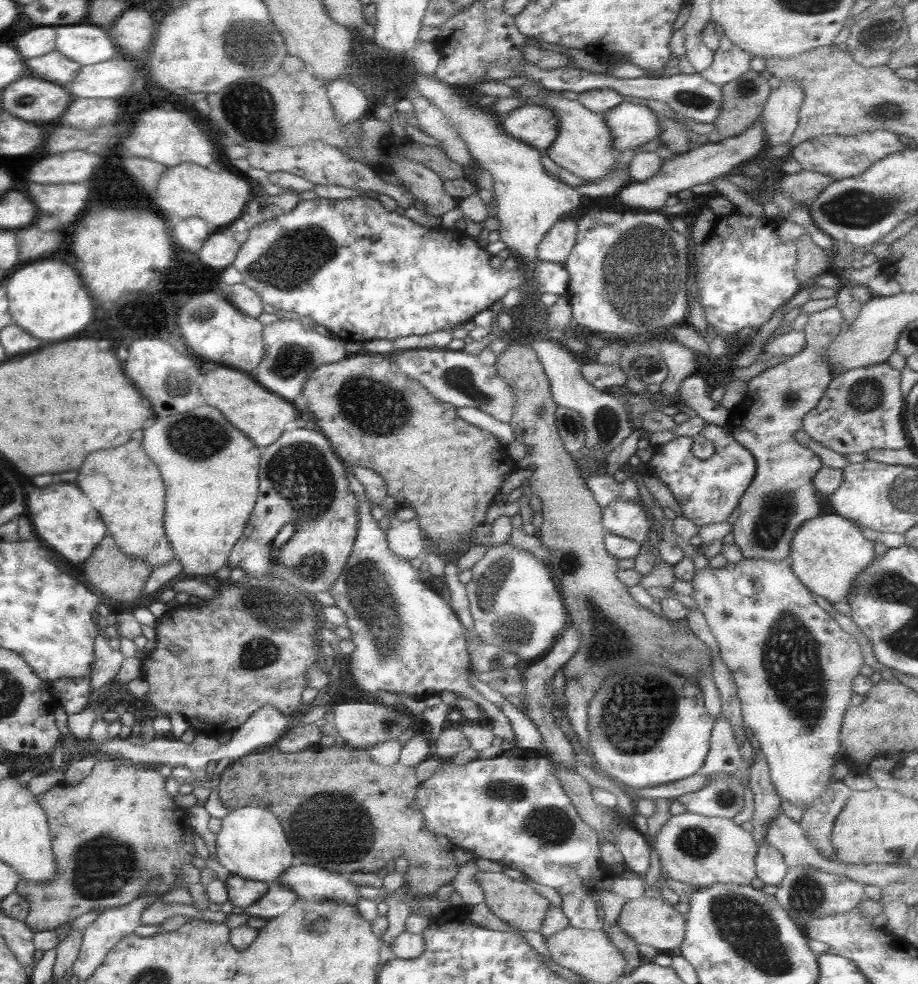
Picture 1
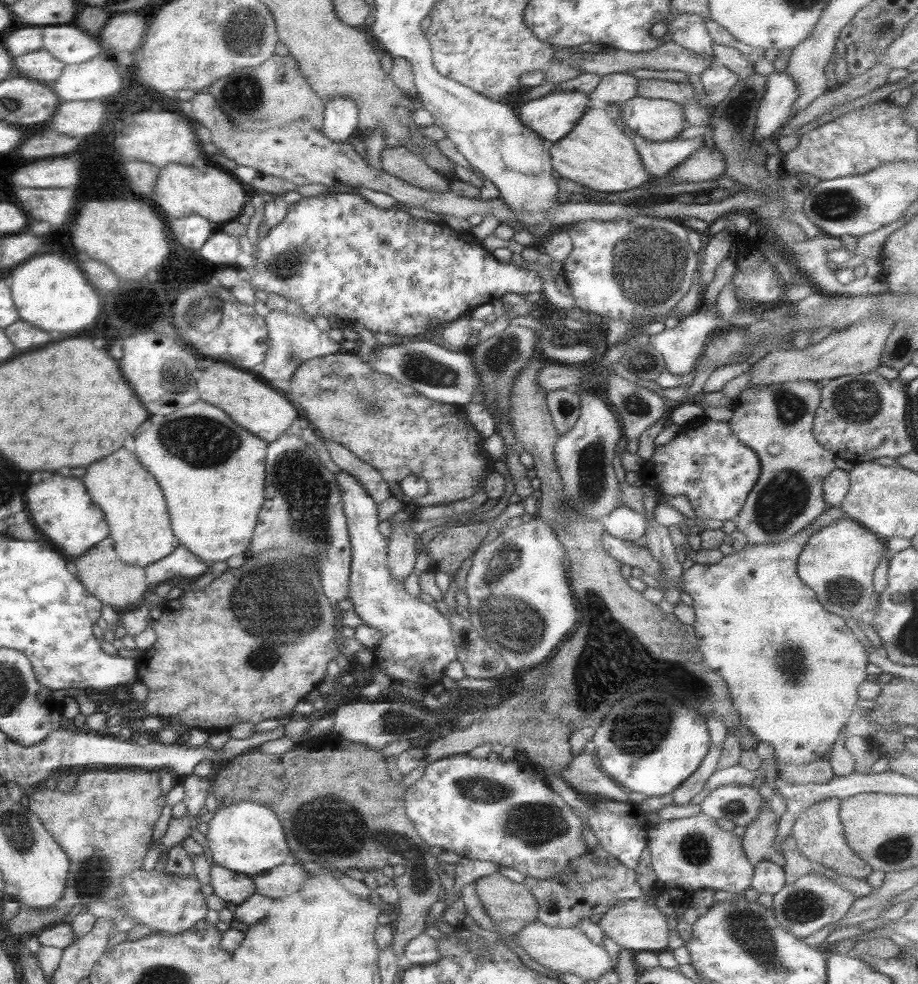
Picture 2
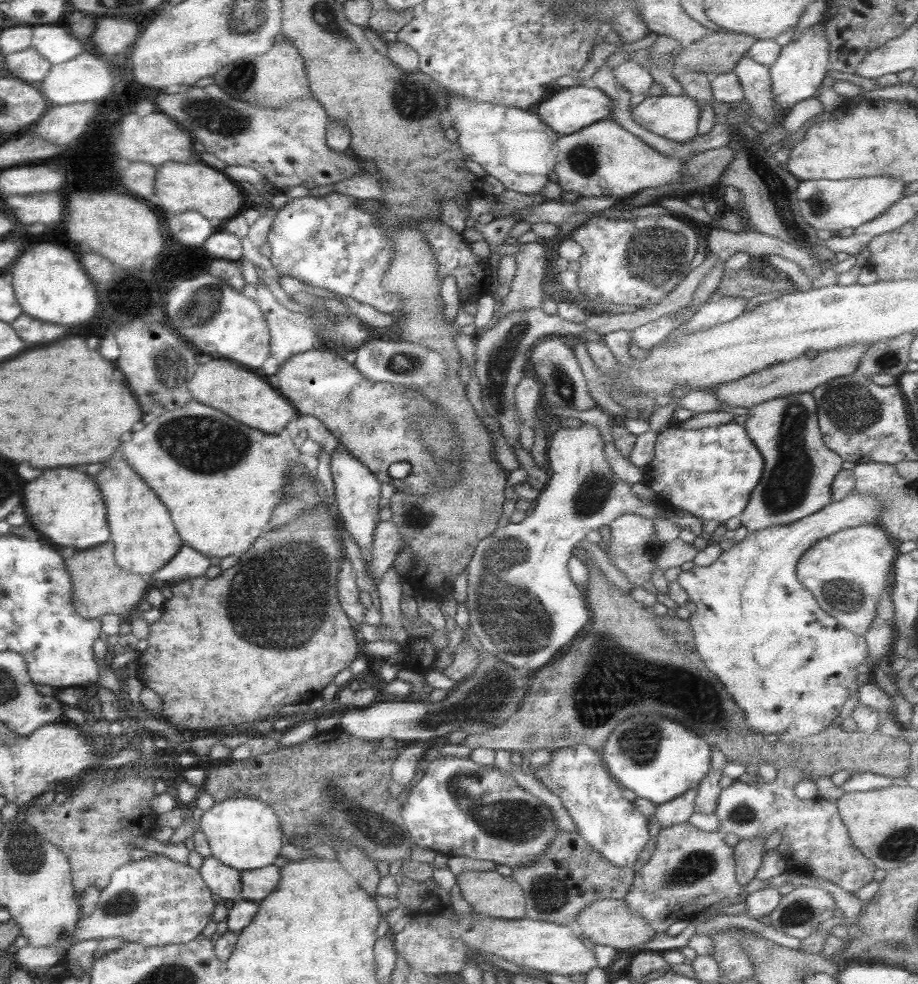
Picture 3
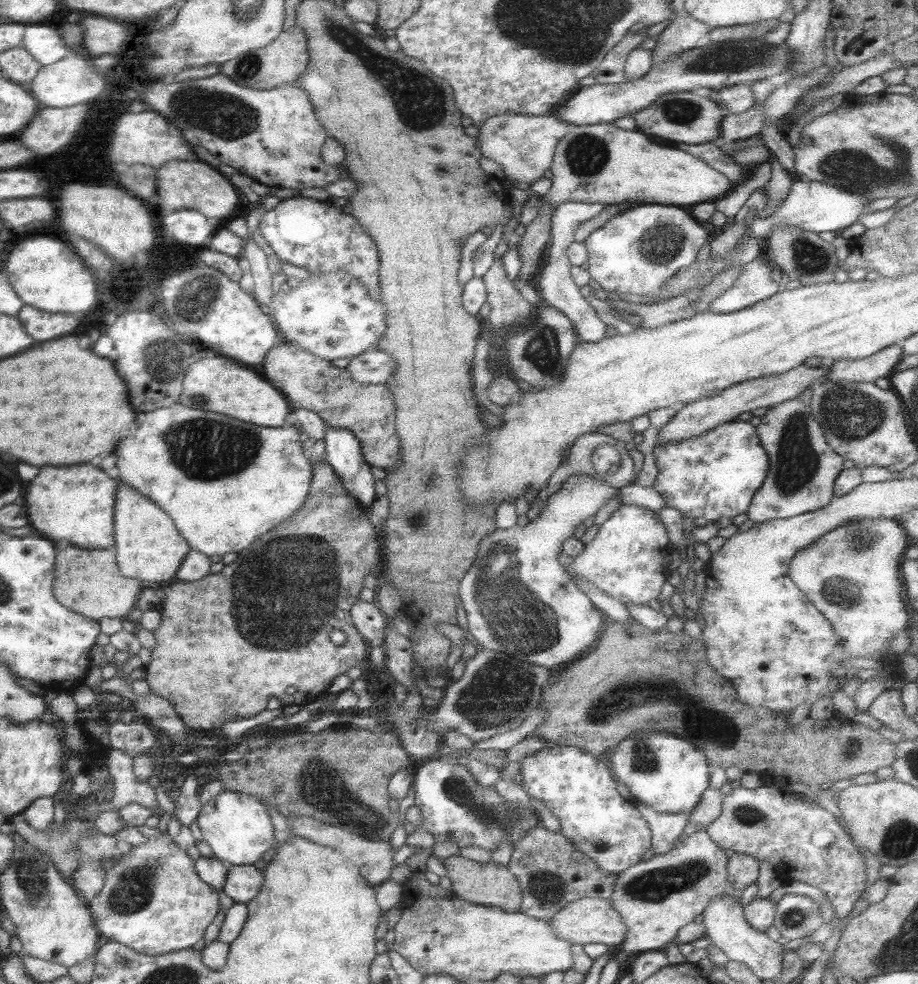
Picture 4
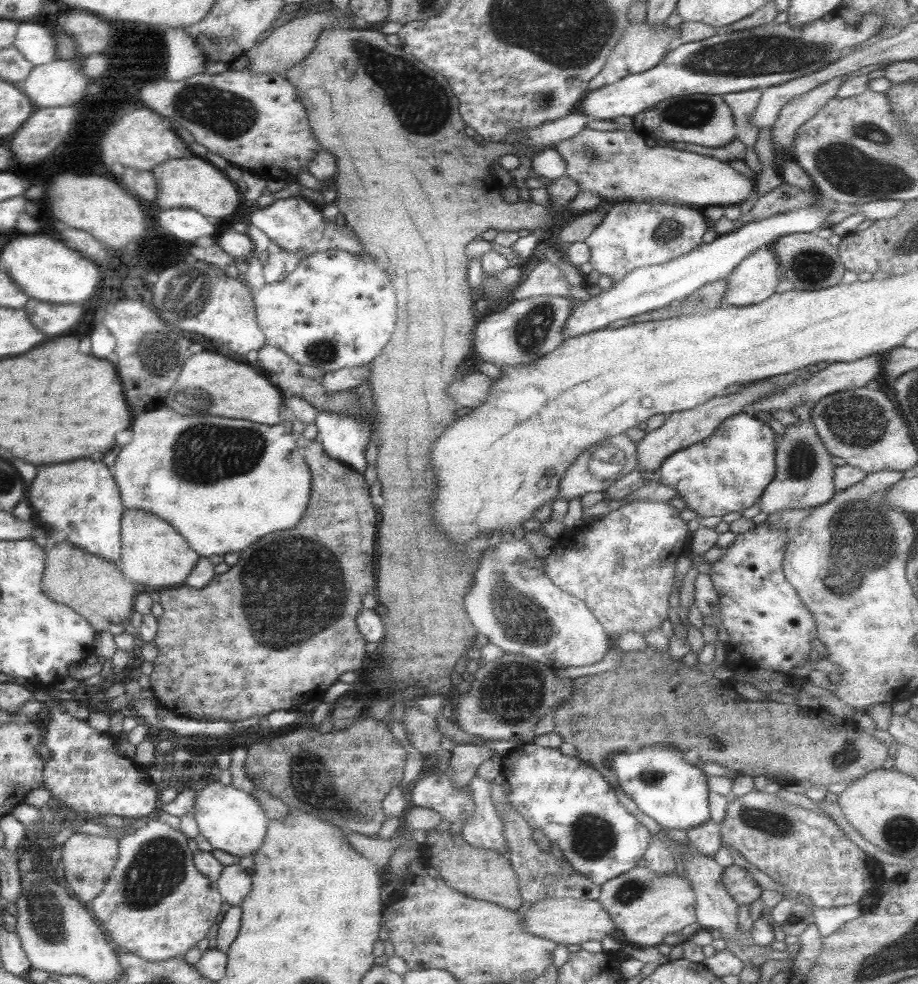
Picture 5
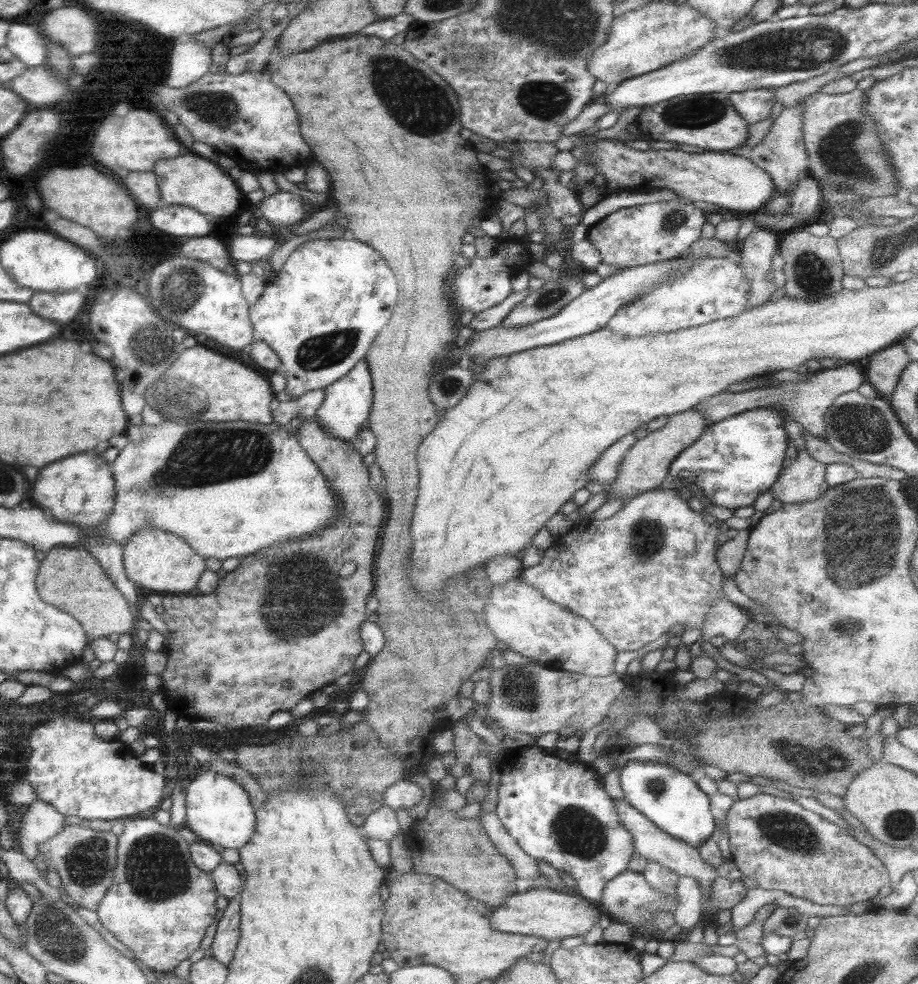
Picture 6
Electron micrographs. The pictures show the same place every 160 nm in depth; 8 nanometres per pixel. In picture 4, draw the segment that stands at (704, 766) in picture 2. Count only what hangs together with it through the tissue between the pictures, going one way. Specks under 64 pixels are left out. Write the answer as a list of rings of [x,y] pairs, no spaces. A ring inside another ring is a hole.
[[[635,803],[641,818],[647,823],[650,830],[650,849],[655,853],[669,852],[675,844],[676,838],[681,835],[688,823],[688,814],[659,814],[649,807]]]

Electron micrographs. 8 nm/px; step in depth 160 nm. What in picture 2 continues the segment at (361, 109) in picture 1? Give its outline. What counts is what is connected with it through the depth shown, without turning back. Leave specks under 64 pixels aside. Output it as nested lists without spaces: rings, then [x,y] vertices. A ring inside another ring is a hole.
[[[335,97],[333,102],[324,104],[322,112],[322,129],[320,132],[331,142],[347,142],[357,132],[357,108],[353,101]]]

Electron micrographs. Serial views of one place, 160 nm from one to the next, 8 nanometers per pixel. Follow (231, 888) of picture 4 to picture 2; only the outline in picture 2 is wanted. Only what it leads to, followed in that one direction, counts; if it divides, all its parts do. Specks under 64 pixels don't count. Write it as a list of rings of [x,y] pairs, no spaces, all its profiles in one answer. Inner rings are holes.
[[[296,864],[272,866],[261,874],[253,875],[254,893],[267,898],[279,898],[299,890],[304,883],[306,871]]]

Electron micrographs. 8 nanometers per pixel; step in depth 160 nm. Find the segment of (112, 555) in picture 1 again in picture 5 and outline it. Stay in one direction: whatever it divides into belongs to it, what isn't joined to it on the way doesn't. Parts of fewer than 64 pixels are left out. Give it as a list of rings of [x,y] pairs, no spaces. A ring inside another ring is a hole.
[[[69,541],[49,543],[44,554],[41,592],[56,603],[68,606],[82,616],[93,630],[104,631],[110,624],[124,625],[132,613],[135,584],[124,582],[112,562],[73,546]]]

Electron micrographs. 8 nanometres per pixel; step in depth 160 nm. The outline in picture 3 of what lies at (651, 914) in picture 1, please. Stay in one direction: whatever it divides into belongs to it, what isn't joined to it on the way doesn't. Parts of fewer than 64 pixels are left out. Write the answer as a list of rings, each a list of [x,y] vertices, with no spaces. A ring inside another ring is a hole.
[[[598,898],[591,904],[587,904],[577,914],[572,928],[584,942],[609,946],[617,950],[619,954],[627,952],[630,948],[638,948],[639,945],[649,942],[655,936],[645,920],[641,919],[637,913],[631,912],[622,898]]]

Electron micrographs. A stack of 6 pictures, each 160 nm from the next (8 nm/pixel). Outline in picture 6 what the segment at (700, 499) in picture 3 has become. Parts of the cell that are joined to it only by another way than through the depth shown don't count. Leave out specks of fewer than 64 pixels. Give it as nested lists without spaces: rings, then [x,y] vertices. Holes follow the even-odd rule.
[[[763,406],[707,425],[701,432],[701,436],[673,459],[669,465],[668,475],[697,486],[711,506],[719,506],[733,511],[753,505],[757,496],[767,492],[781,473],[788,439],[785,434],[784,422],[788,420],[790,418],[777,407]]]

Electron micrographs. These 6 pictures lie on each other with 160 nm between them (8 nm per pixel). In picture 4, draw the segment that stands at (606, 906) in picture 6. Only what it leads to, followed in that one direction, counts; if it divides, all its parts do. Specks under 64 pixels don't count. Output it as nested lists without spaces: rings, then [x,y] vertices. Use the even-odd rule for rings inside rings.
[[[696,831],[689,835],[678,836],[669,852],[655,853],[650,859],[639,861],[616,874],[612,893],[608,899],[609,904],[621,917],[621,923],[625,926],[625,937],[619,944],[619,950],[623,951],[626,956],[660,950],[676,936],[679,928],[693,922],[693,919],[702,913],[705,905],[713,897],[729,895],[738,902],[740,892],[730,886],[730,882],[727,880],[727,859],[724,850],[708,837],[706,831]]]

